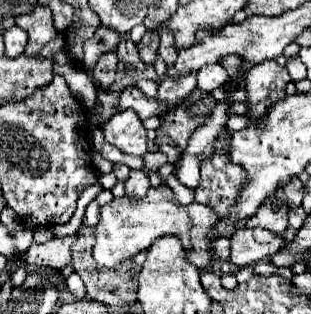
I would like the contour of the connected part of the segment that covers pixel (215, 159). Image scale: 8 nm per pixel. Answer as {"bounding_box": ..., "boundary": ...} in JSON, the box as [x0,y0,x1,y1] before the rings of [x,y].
{"bounding_box":[195,127,247,219],"boundary":[[[223,127],[221,135],[217,135],[213,141],[213,153],[201,161],[201,183],[195,189],[195,201],[211,203],[221,219],[229,217],[231,205],[235,205],[243,183],[247,183],[243,167],[231,163],[231,157],[227,155],[229,141],[231,133],[227,133],[227,127]]]}

